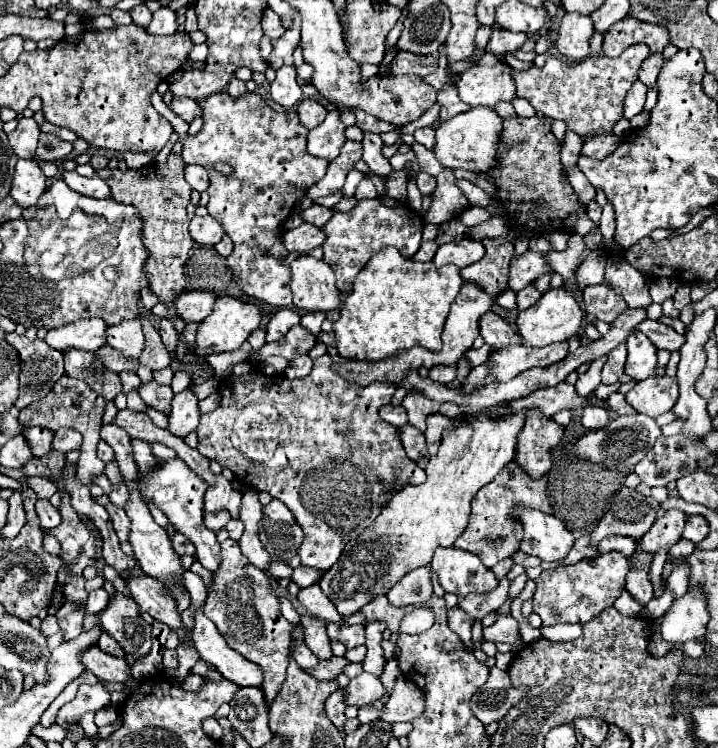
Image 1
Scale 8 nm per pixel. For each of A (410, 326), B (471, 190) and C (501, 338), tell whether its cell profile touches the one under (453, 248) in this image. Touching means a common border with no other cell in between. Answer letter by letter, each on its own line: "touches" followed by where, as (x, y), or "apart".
A: touches (445, 264)
B: apart
C: apart

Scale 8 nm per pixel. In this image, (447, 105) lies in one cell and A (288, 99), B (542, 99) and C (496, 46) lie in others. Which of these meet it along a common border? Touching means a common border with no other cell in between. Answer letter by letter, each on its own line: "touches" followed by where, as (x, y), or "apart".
A: apart
B: apart
C: apart

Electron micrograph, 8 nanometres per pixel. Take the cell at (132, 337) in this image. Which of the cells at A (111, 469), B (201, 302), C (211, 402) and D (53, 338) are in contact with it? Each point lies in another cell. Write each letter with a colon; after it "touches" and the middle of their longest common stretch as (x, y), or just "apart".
A: apart
B: apart
C: apart
D: touches (105, 335)

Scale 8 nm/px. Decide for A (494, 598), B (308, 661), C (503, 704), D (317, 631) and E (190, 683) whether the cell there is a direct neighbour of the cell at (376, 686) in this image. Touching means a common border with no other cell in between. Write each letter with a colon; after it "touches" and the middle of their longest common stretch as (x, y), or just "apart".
A: apart
B: apart
C: apart
D: apart
E: apart

